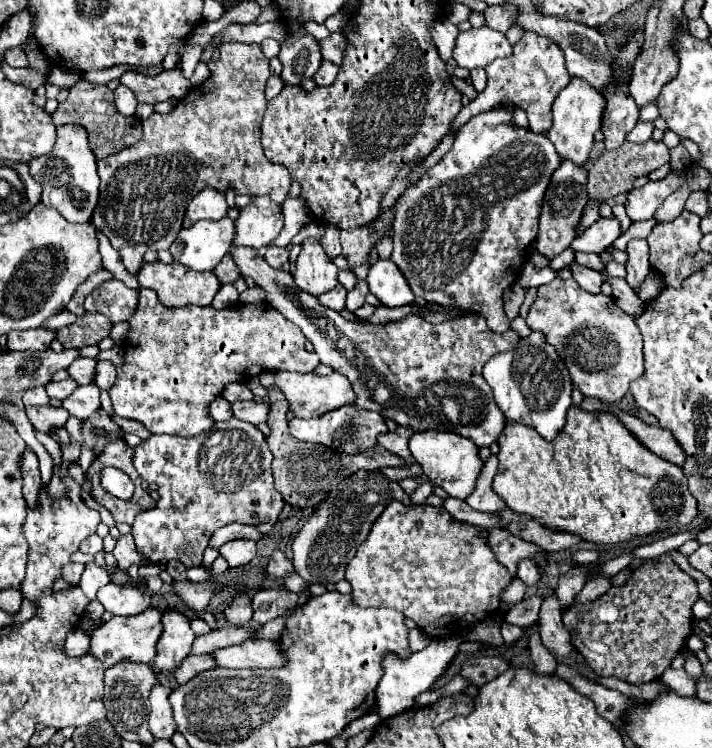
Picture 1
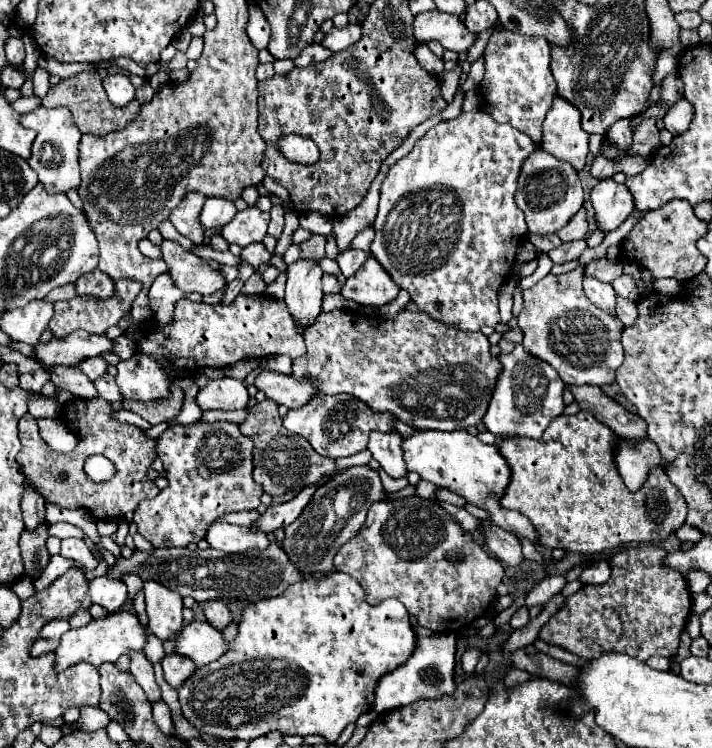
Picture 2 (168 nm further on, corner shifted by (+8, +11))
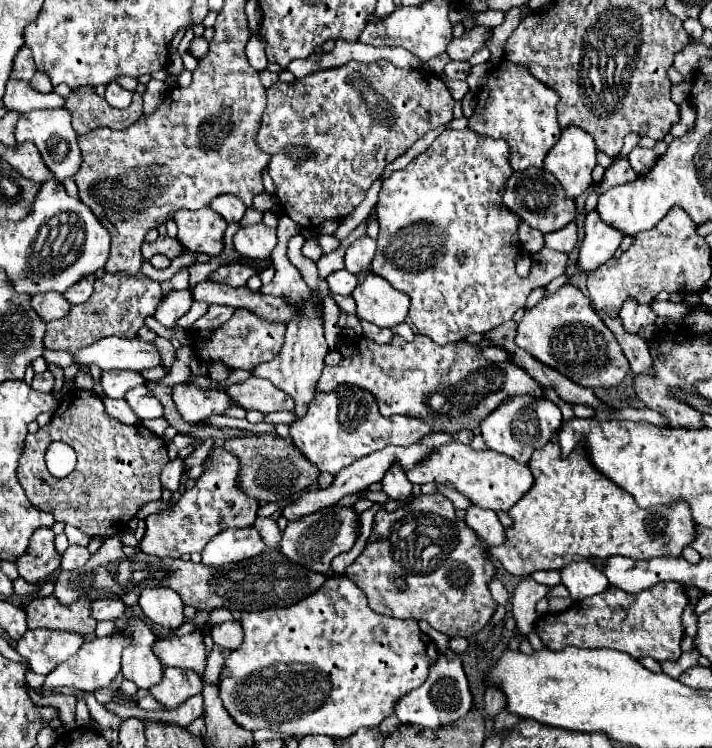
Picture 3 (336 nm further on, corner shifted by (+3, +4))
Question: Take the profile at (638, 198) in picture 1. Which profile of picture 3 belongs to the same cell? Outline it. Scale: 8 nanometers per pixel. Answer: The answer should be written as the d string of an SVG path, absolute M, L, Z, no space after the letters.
M592 210L584 222L584 240L580 244L576 266L584 274L596 270L600 264L608 262L614 256L622 238L624 236L616 236L616 232L612 232L612 228L608 228L608 224L604 224Z

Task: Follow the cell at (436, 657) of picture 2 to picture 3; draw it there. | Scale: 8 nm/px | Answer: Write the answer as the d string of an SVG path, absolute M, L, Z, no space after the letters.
M440 656L440 660L432 664L428 680L412 694L404 696L400 704L396 704L396 716L400 718L402 724L420 724L424 728L446 728L464 718L470 710L472 710L472 694L468 690L468 680L462 670L462 664L458 658L448 660L444 656Z

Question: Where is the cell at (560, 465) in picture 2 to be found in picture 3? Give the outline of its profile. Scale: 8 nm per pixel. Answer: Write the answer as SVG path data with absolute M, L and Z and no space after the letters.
M548 442L532 454L528 466L540 466L540 480L510 508L514 524L506 528L506 542L490 548L490 554L512 576L524 578L536 570L560 570L572 560L596 558L606 562L616 554L634 560L656 556L680 558L682 550L696 538L688 504L636 510L632 496L604 480L588 464L584 452L572 452L572 456L562 460L560 446Z

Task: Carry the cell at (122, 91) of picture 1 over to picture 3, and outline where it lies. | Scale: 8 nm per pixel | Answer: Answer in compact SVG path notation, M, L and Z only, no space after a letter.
M108 84L106 86L106 96L104 96L104 100L112 106L112 108L128 108L128 104L132 102L132 92L128 92L128 90L124 90L122 86L118 86L118 84Z

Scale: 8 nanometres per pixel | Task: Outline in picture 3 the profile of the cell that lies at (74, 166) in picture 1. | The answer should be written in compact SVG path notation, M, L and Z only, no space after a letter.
M62 108L62 110L30 110L26 114L20 114L18 124L16 124L16 140L18 142L34 142L36 148L40 150L44 162L48 164L48 168L54 172L56 180L64 180L68 176L74 176L78 172L80 166L80 148L76 142L76 132L70 124L72 114L70 110Z

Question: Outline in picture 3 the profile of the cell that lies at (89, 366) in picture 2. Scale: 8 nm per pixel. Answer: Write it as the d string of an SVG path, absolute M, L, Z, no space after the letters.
M104 372L102 374L102 388L104 394L110 398L124 398L128 390L142 386L146 380L140 372Z

